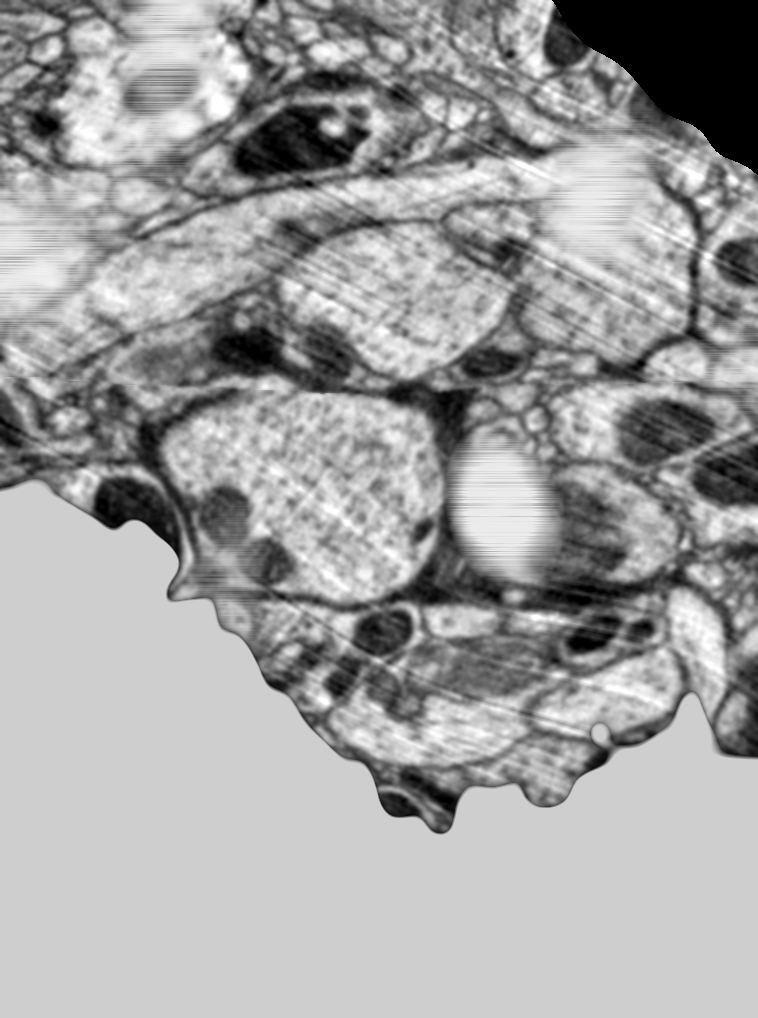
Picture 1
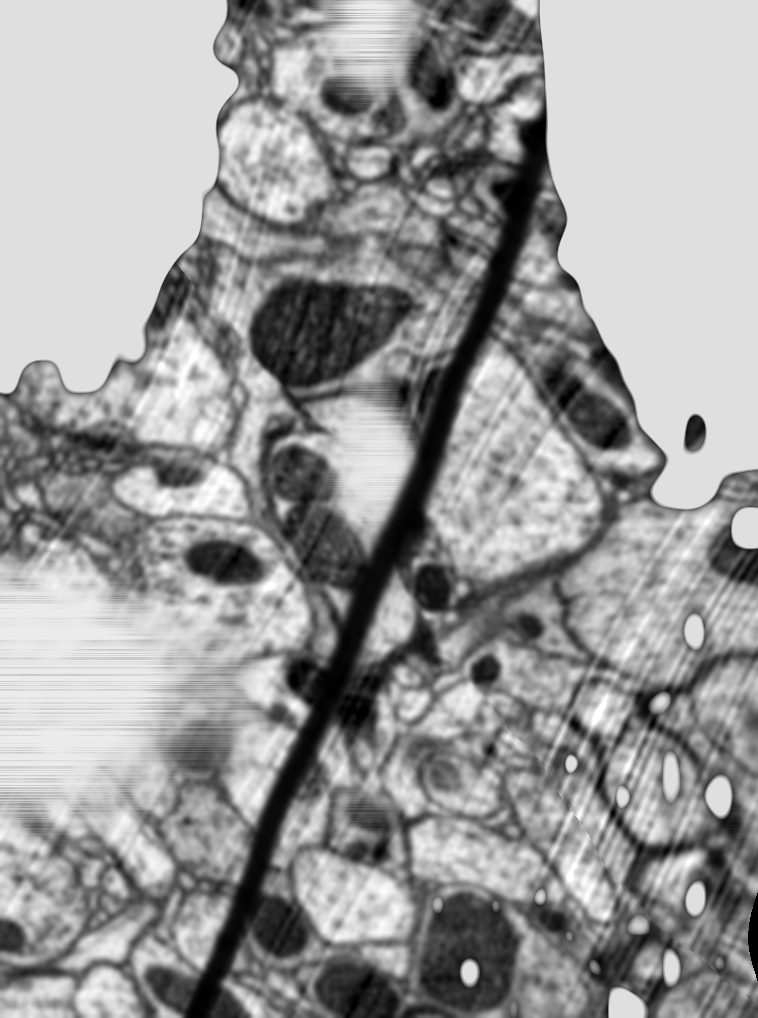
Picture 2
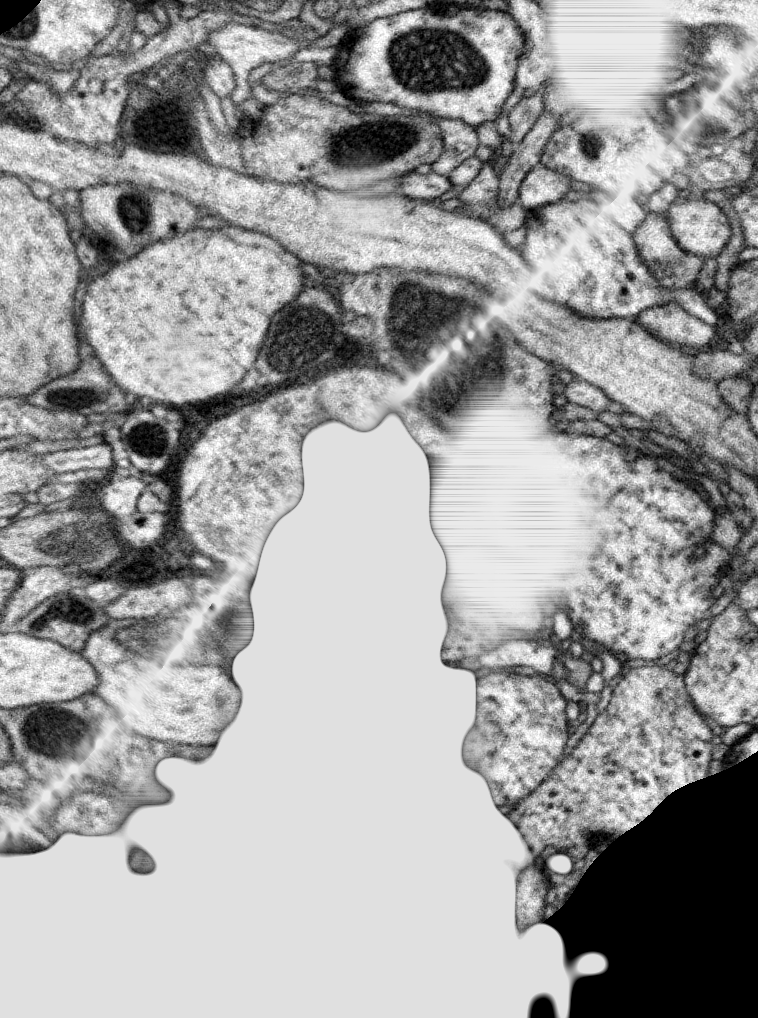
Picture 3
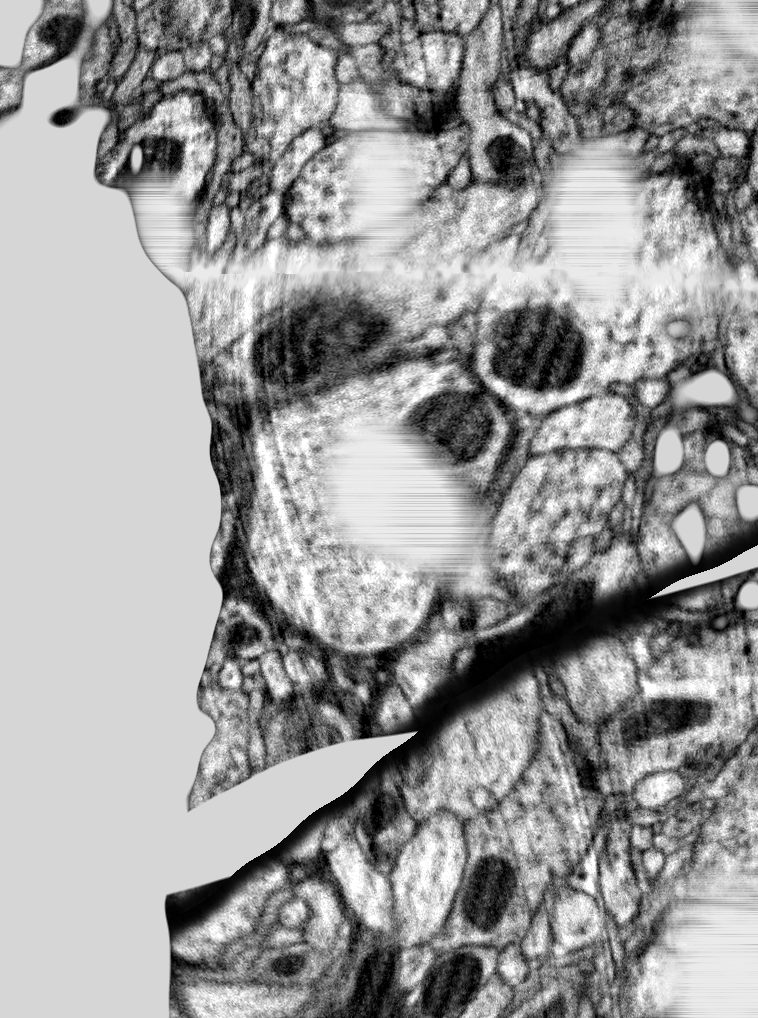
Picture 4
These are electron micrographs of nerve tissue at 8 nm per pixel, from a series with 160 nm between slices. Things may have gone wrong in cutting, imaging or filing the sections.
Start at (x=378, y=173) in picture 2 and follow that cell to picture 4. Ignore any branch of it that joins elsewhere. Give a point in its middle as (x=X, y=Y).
(x=284, y=171)

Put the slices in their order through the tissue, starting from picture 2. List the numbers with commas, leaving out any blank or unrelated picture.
2, 3, 4, 1

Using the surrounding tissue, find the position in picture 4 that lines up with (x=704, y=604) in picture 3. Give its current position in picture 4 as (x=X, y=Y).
(x=718, y=231)

